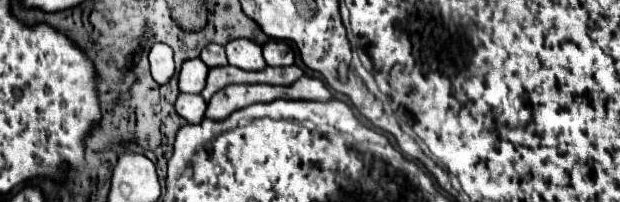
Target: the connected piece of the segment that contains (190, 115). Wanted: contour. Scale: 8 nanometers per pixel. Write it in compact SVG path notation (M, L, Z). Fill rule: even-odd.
M180 94L176 100L176 112L190 124L198 124L204 118L206 102L200 94Z

